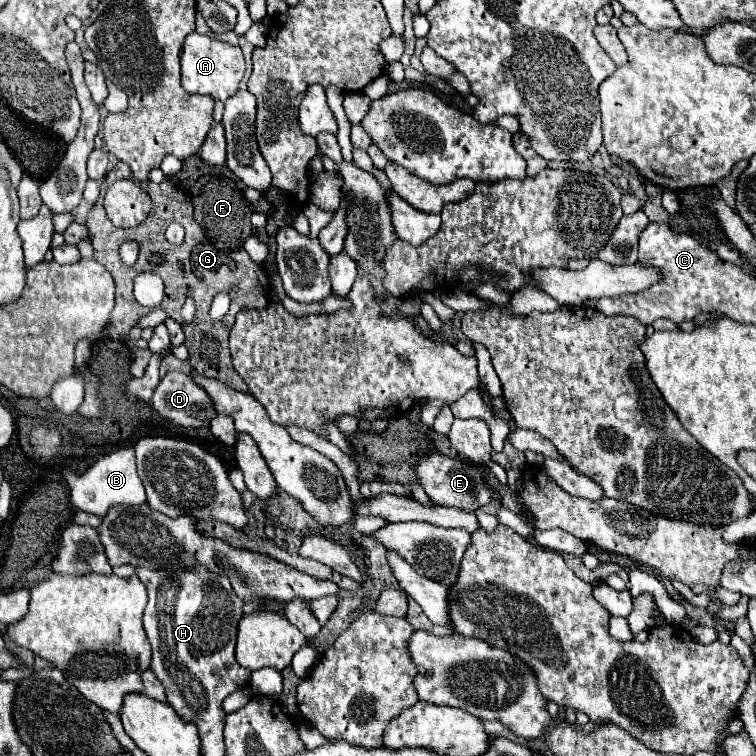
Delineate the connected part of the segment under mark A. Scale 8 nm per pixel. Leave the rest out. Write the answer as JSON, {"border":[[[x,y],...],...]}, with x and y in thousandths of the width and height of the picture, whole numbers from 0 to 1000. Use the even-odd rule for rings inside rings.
{"border":[[[261,41],[245,52],[239,70],[239,110],[245,120],[276,126],[287,134],[298,134],[303,131],[303,126],[308,126],[316,118],[316,107],[321,104],[321,97],[324,97],[324,81],[316,62],[279,52],[274,46],[263,46]]]}

